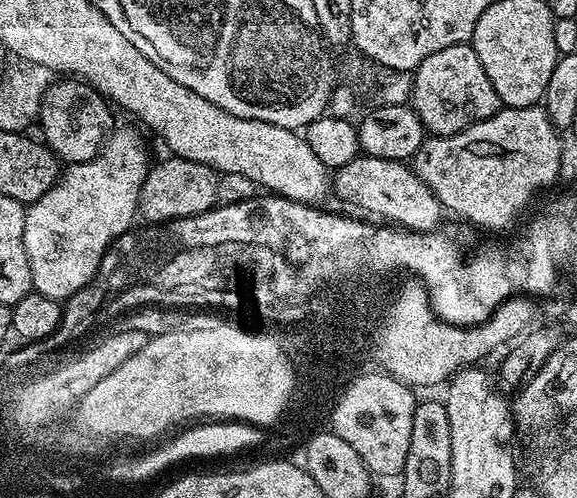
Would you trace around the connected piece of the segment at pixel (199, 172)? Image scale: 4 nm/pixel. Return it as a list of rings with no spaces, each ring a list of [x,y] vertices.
[[[167,157],[164,163],[159,163],[156,167],[154,164],[148,170],[141,185],[138,214],[144,215],[148,224],[168,223],[171,219],[201,214],[216,206],[219,180],[220,176],[209,165],[178,157]]]

